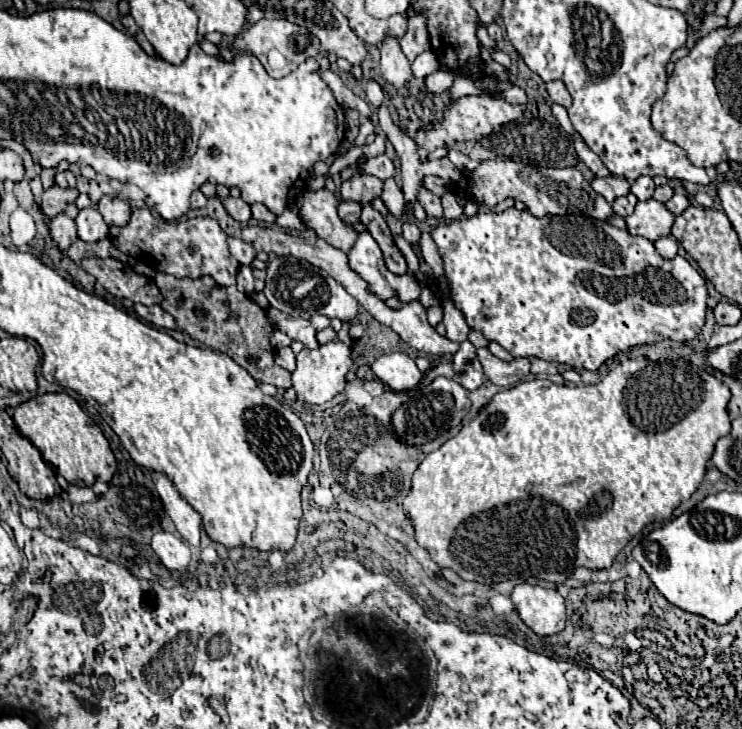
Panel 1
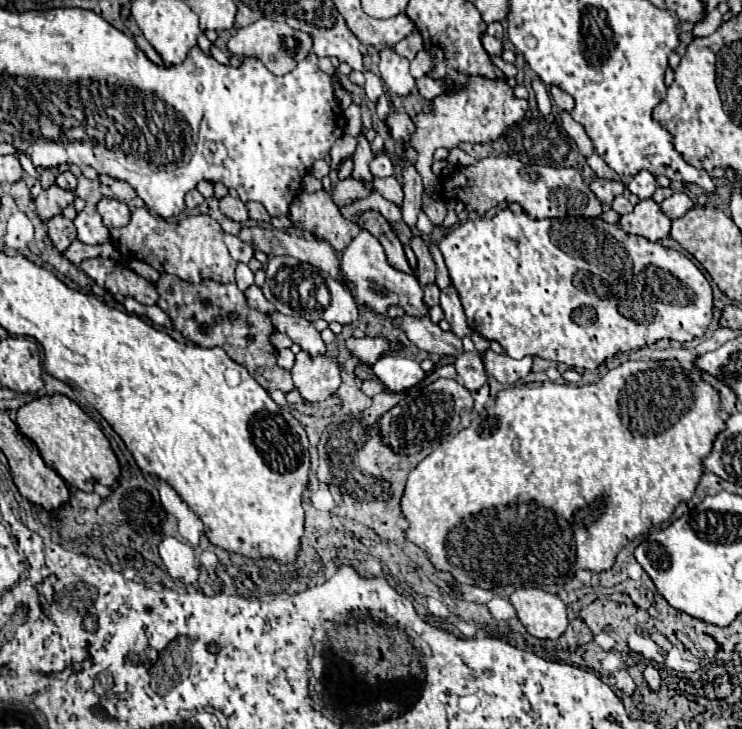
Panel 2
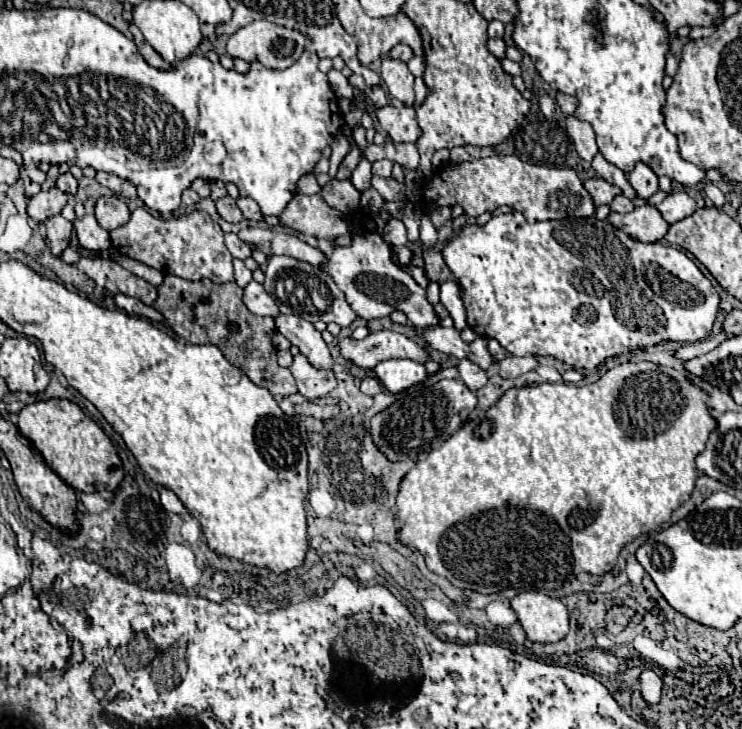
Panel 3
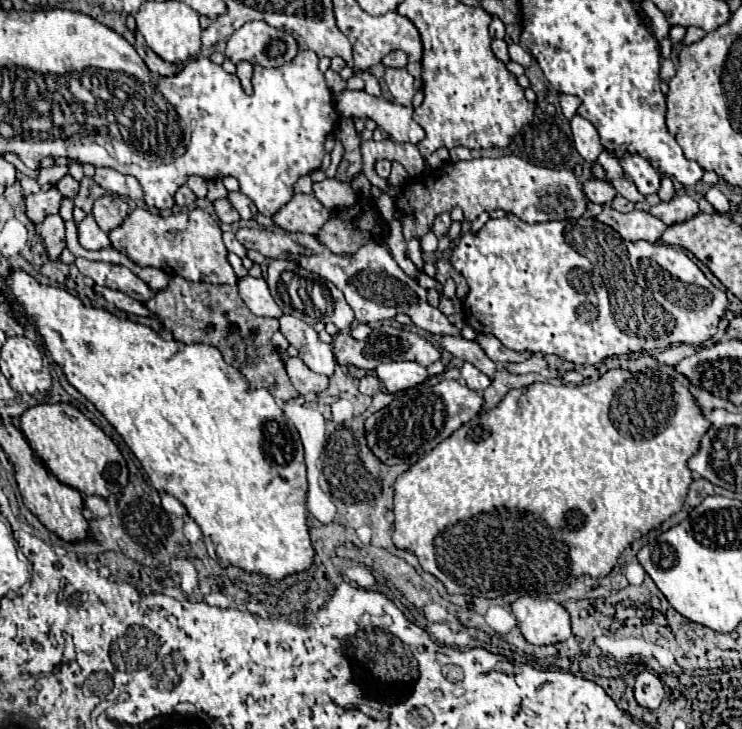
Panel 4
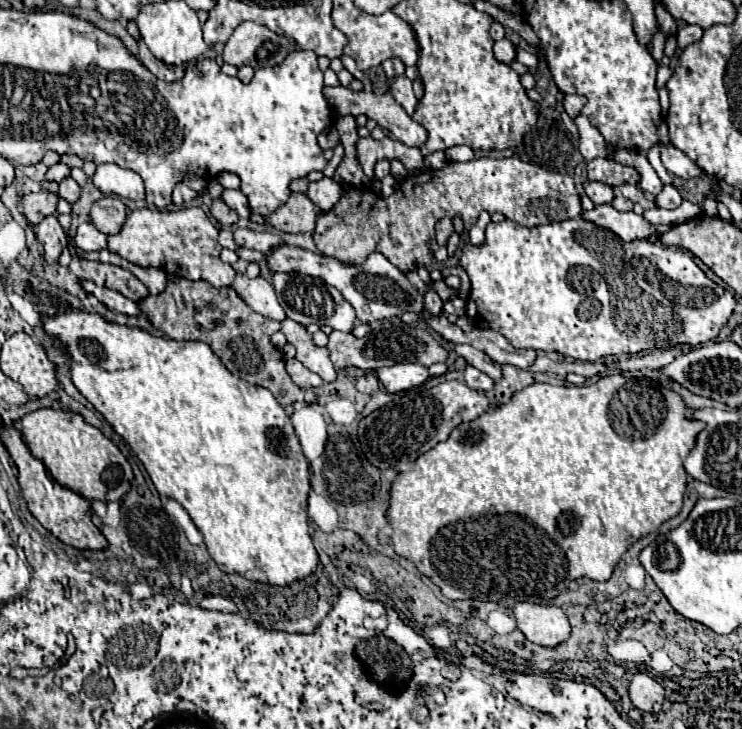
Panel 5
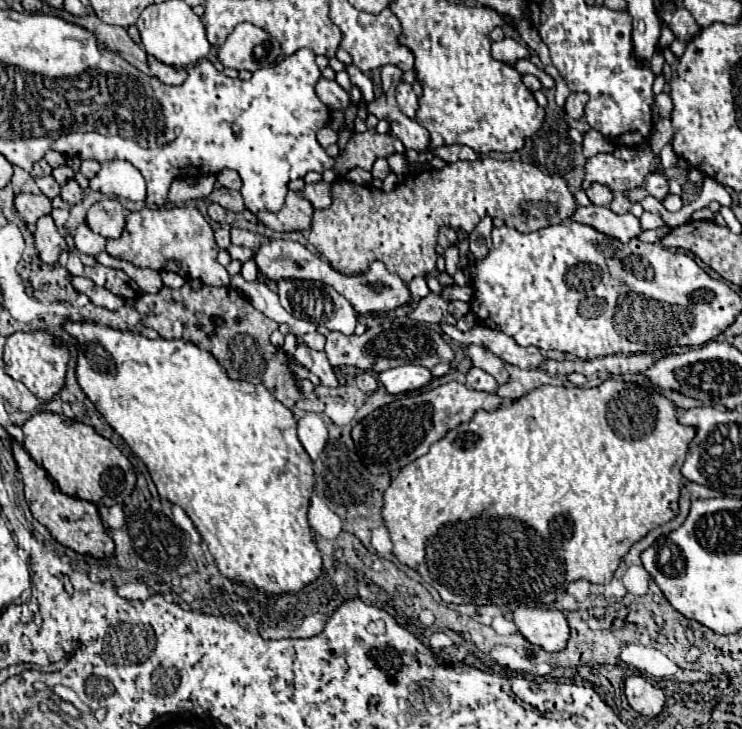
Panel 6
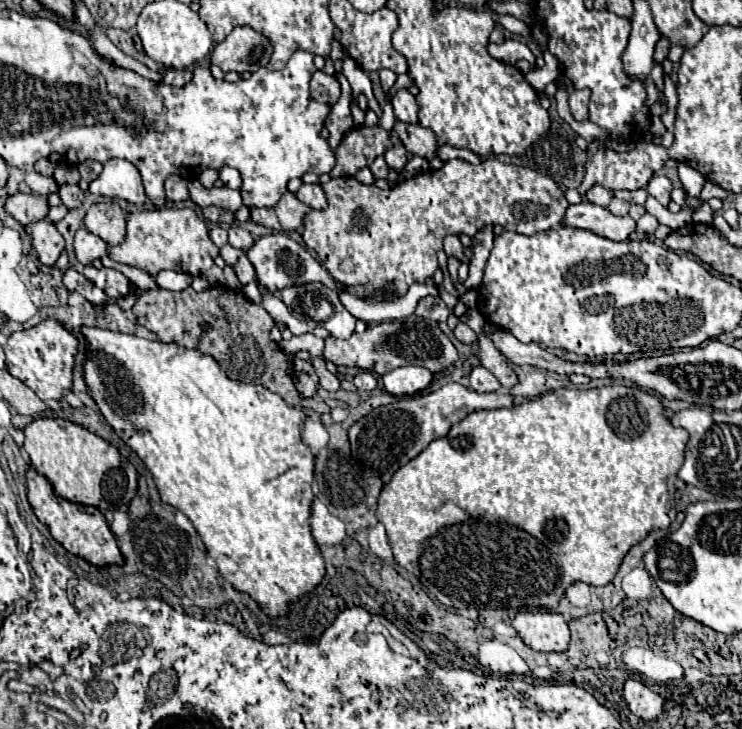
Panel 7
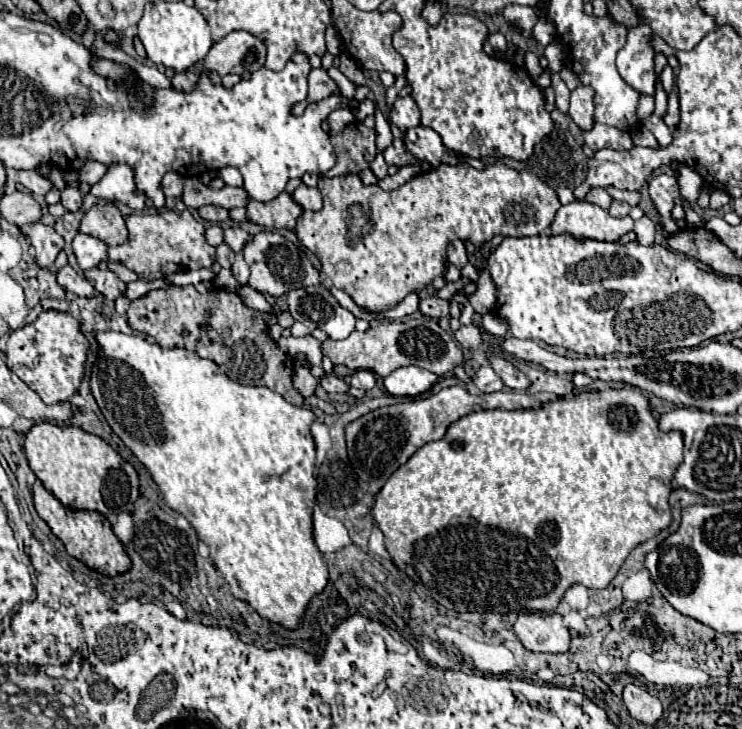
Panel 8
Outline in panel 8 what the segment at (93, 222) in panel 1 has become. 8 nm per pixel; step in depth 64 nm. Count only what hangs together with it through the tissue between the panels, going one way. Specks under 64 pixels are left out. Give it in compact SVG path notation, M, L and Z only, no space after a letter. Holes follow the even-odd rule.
M78 232L74 242L72 242L72 248L74 248L74 254L78 258L78 264L82 270L88 270L88 268L96 268L102 260L106 260L106 244L94 236L88 236L88 234L82 234Z

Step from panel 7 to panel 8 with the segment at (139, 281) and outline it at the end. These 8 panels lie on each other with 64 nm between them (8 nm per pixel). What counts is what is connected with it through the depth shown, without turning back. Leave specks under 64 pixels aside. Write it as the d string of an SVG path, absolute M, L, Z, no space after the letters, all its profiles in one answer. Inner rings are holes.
M108 262L108 268L112 272L116 272L124 282L134 282L134 280L140 280L140 276L136 272L132 272L130 268L126 268L124 264L118 264L118 262Z

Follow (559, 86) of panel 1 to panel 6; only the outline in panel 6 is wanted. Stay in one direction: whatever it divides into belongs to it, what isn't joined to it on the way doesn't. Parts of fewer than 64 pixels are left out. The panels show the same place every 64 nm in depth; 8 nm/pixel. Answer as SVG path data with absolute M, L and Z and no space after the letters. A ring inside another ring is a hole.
M570 94L568 98L566 98L566 114L570 116L570 118L576 118L576 120L580 120L582 116L584 116L584 106L586 106L586 102L588 102L588 94Z

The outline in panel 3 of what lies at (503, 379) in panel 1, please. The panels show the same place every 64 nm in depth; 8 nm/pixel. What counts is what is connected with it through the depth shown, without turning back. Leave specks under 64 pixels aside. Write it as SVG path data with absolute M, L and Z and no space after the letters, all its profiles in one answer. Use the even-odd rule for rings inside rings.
M506 356L502 360L496 360L496 364L498 364L498 374L504 380L516 380L518 376L538 368L538 362L534 356L522 356L522 358Z

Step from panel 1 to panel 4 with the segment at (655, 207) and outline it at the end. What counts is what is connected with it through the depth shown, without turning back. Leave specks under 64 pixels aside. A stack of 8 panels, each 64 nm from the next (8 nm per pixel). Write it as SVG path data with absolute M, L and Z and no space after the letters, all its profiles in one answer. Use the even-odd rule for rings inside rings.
M604 206L602 214L598 214L596 220L612 226L616 232L622 234L624 240L658 242L662 232L668 228L660 218L652 216L646 210L632 210L628 214L622 214L612 210L610 206Z

